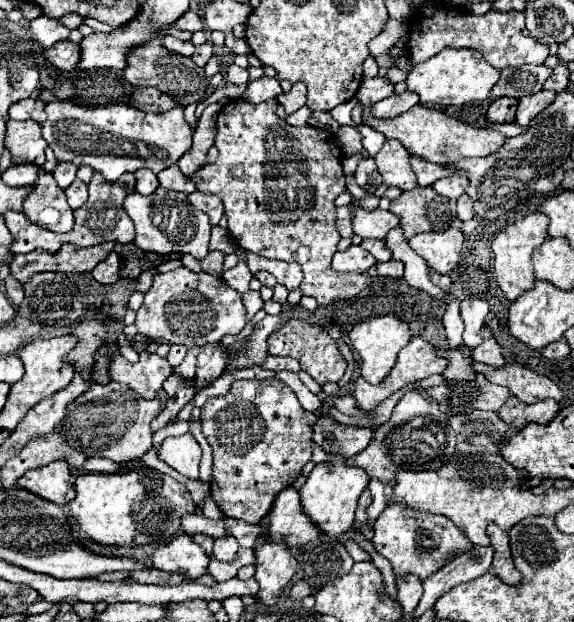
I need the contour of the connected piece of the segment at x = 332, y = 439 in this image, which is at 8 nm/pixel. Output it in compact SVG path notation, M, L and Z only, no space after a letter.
M319 416L317 424L313 426L313 442L317 442L325 452L351 458L367 448L371 442L371 430L365 426L341 424L331 416Z

